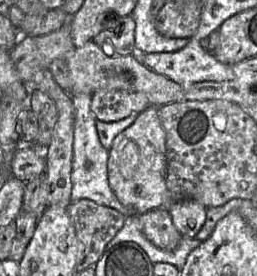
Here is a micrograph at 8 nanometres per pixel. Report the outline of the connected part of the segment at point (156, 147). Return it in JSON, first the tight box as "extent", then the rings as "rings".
{"extent":[108,106,166,214],"rings":[[[149,106],[139,113],[133,124],[114,138],[108,151],[108,181],[120,203],[138,214],[160,208],[165,204],[166,134],[157,107]]]}

